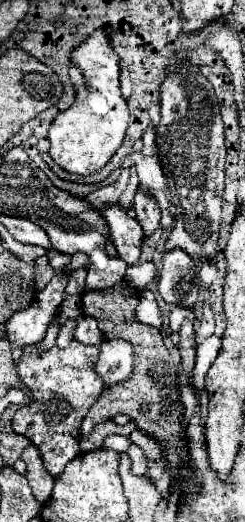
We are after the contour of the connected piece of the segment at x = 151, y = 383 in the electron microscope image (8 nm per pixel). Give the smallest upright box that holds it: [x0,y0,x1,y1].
[81,282,197,504]

